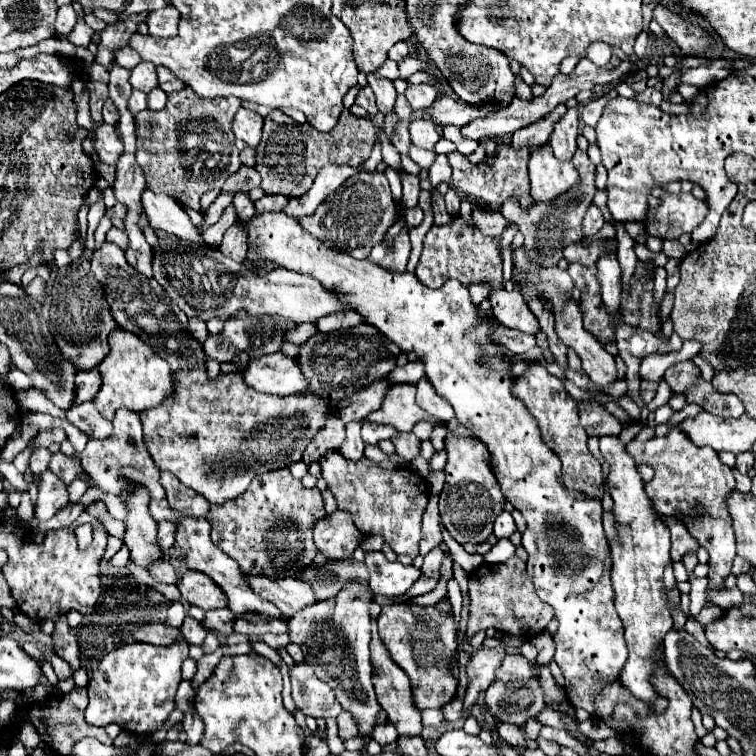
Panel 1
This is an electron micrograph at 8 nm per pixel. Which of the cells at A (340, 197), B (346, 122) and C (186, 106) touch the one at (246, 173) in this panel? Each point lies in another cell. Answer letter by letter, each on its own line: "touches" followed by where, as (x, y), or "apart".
A: apart
B: touches (259, 174)
C: touches (230, 175)

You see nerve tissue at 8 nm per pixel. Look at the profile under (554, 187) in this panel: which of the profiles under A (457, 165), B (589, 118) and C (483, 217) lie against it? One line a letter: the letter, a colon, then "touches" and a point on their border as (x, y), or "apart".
A: touches (528, 177)
B: apart
C: apart

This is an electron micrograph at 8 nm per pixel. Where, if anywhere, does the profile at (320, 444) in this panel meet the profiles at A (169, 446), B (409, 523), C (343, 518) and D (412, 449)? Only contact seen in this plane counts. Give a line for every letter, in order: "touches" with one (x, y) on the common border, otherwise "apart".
A: touches (321, 427)
B: touches (326, 452)
C: apart
D: apart

